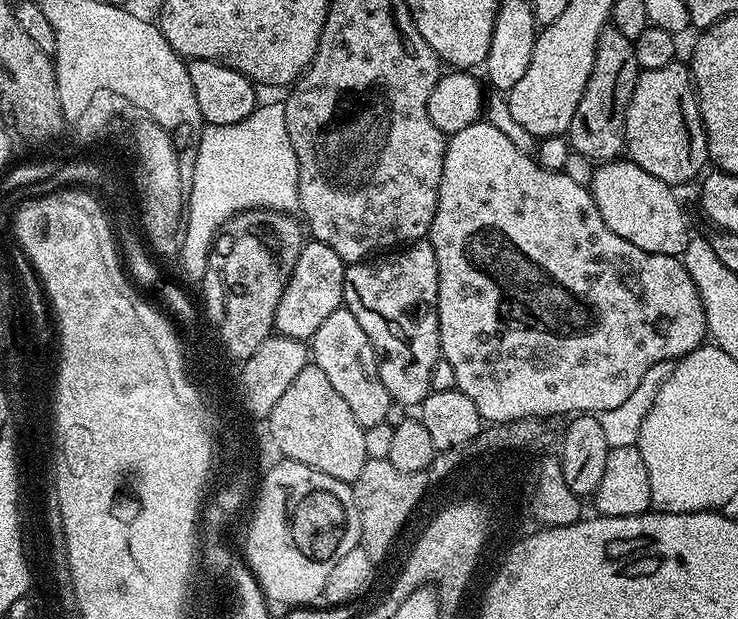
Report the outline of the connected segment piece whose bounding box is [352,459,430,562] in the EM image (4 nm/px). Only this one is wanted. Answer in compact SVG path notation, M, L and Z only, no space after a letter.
M370 460L362 466L362 474L358 474L355 484L352 485L352 497L358 506L360 519L359 547L370 554L373 562L388 552L388 547L396 540L400 527L412 516L416 503L424 496L424 491L430 488L427 475L424 472L403 472L394 470L389 460Z

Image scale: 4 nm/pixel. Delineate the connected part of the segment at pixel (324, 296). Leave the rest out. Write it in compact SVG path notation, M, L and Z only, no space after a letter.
M309 239L298 254L298 262L288 275L288 284L282 294L282 302L278 302L278 310L274 314L274 328L281 336L289 336L295 340L311 341L312 335L338 310L344 303L344 270L345 262L322 242Z

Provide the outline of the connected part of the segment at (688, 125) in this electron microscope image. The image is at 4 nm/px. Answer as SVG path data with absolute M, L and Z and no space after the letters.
M680 63L641 71L624 123L624 143L632 163L646 174L654 174L654 178L673 186L687 180L695 181L705 171L704 164L709 163L708 139L700 117L700 102L696 99L692 73L687 63Z

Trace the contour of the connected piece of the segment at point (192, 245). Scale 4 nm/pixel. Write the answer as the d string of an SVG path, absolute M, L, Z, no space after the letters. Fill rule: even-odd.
M280 102L261 103L250 118L242 118L242 122L230 126L210 124L199 133L188 203L188 225L178 257L185 281L203 281L216 233L230 217L251 208L289 214L300 210L298 158L294 146L290 146L290 134L286 134L286 114Z

